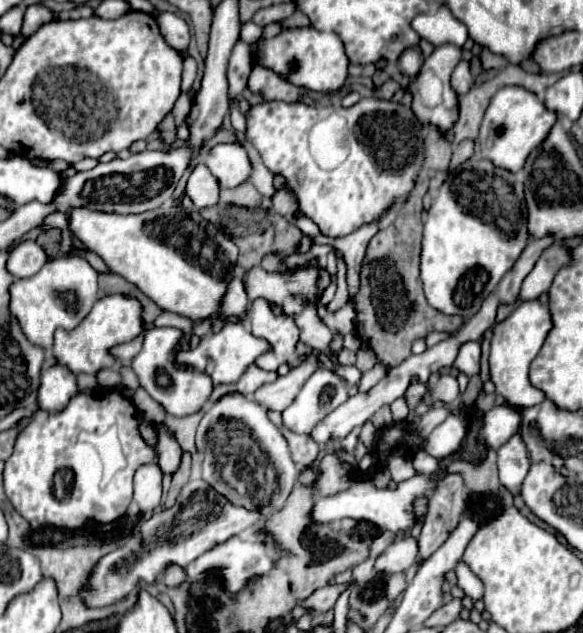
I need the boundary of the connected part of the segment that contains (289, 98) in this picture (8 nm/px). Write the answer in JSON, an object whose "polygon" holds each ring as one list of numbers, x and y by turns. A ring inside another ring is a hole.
{"polygon":[[259,62,253,64,247,86,253,94,261,94,265,102,283,100,287,104,299,104,301,96,305,94,305,88,291,84,287,78,283,78,281,74,265,68]]}

